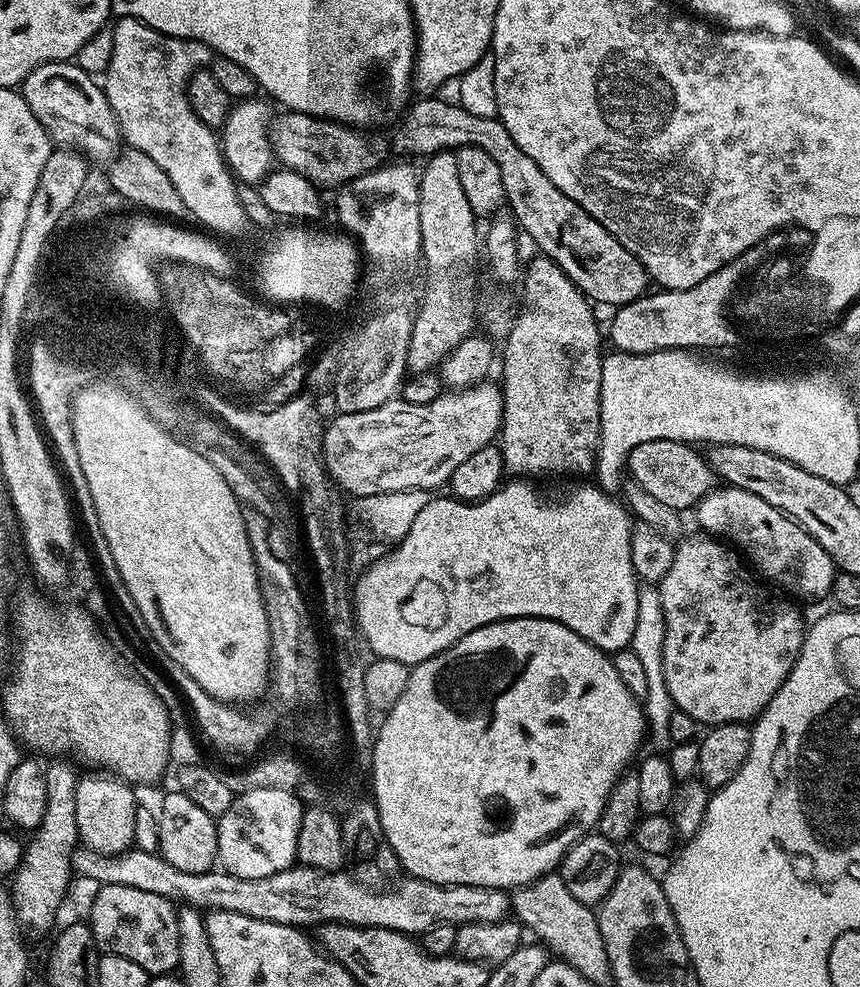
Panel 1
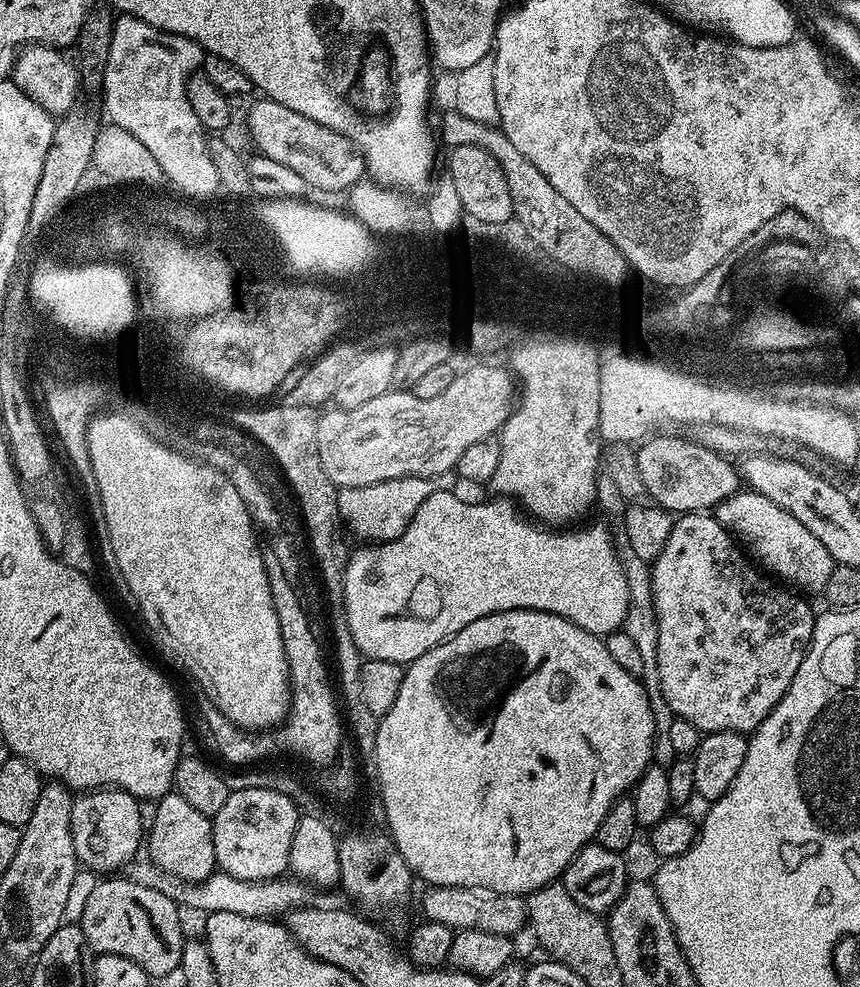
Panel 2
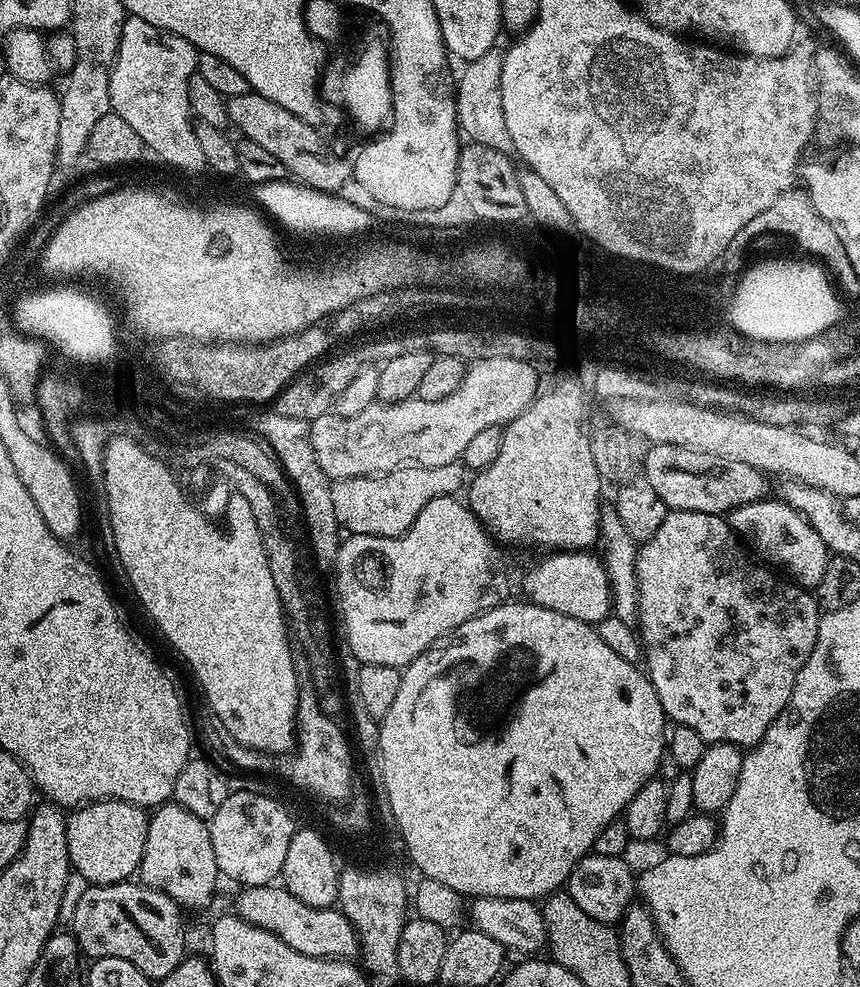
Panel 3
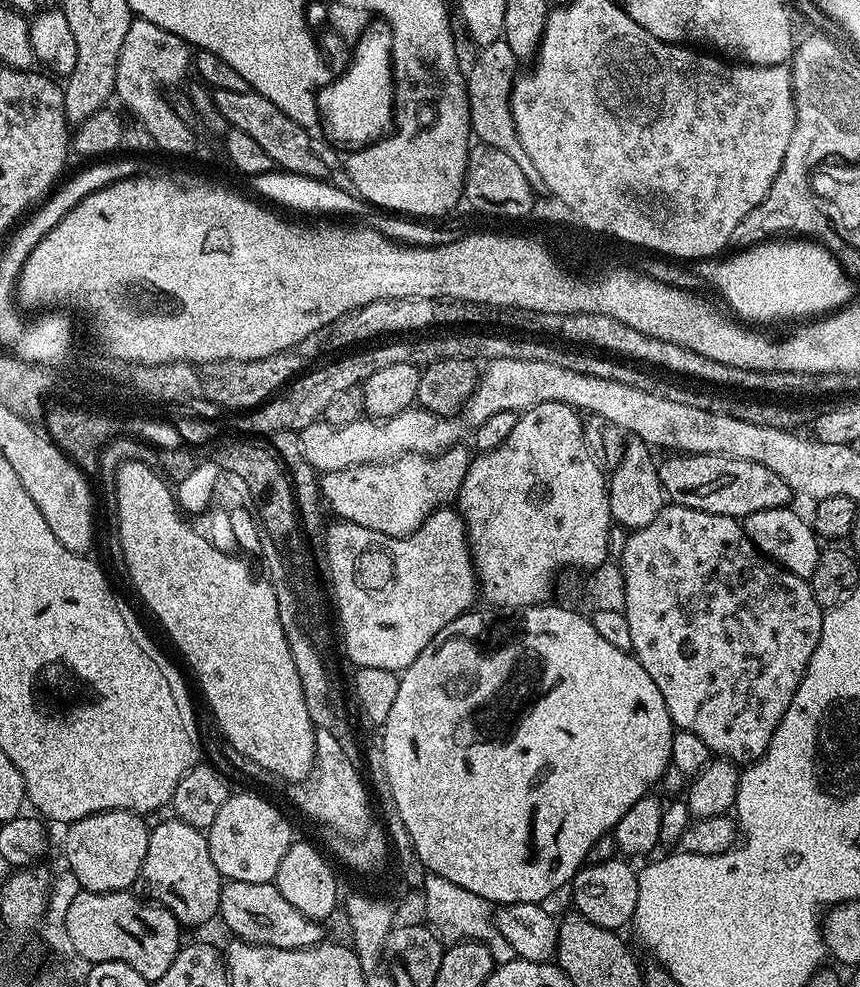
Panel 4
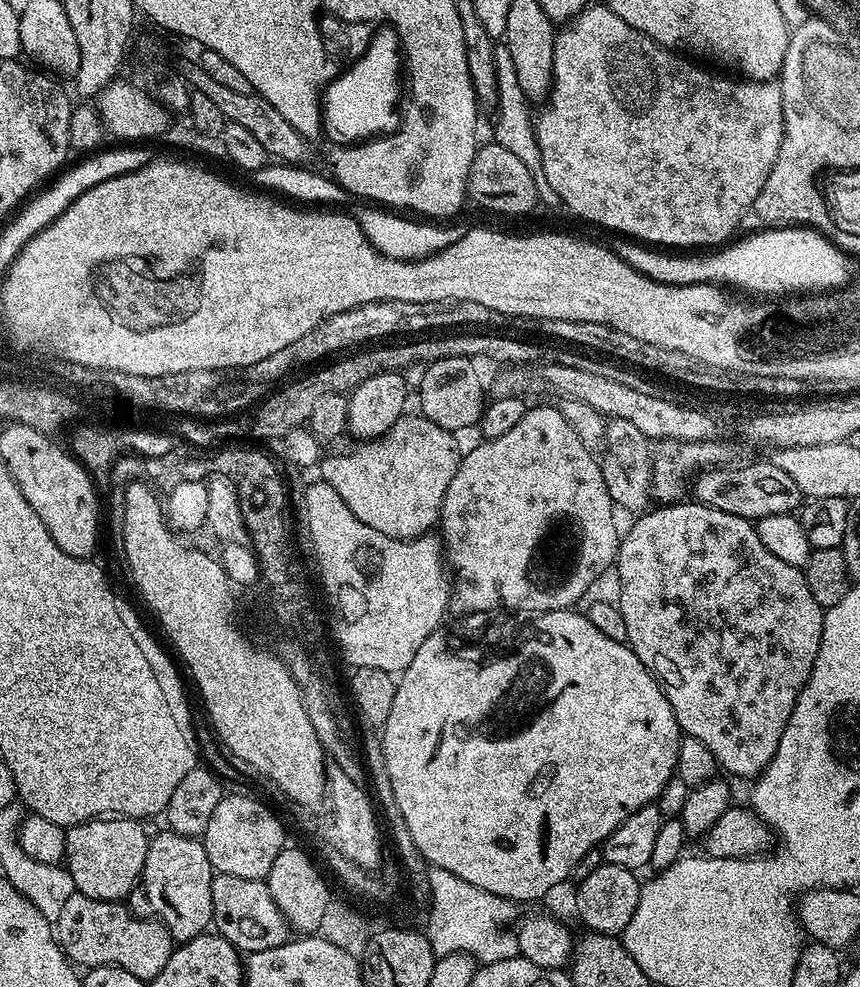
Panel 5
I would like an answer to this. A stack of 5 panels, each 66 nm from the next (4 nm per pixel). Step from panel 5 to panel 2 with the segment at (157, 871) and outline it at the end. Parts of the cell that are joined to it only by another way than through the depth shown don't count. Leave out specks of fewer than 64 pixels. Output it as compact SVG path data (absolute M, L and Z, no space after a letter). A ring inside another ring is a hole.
M174 790L155 801L154 808L156 813L150 816L150 827L146 832L147 859L162 870L189 882L204 880L217 871L211 819L202 814L202 810L194 810L194 806L190 806L190 802Z

